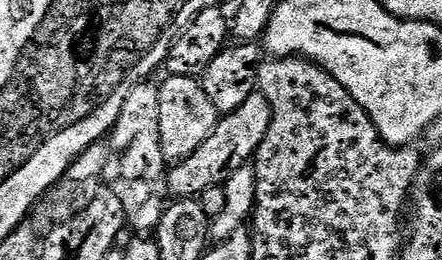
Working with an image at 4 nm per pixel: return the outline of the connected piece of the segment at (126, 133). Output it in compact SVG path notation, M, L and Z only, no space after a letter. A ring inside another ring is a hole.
M156 82L140 83L123 101L123 109L107 136L107 154L111 175L121 183L157 183L166 178L167 160L159 145L159 86Z

